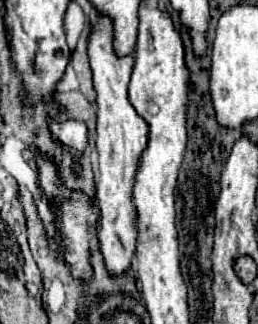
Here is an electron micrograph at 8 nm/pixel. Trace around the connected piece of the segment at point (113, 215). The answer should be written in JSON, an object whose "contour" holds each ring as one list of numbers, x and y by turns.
{"contour":[[99,17,93,23,93,31,89,35,89,59,93,69,93,83,97,91,97,153,99,153,99,177,95,177,97,197,95,203,101,213,99,221,99,247,105,257,105,265,113,275,119,275,131,269,131,257,137,243,137,227,135,227,135,207,131,199,135,171,141,159,141,153,147,145,147,123,137,115,127,97,127,85,133,69,133,57,117,57,113,51,113,25,111,19]]}

